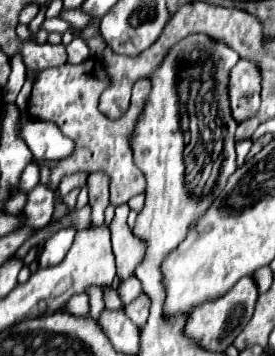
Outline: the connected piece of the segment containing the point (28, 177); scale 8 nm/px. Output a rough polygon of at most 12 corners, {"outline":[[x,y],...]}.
{"outline":[[29,163],[17,183],[17,193],[27,193],[39,183],[39,167]]}

